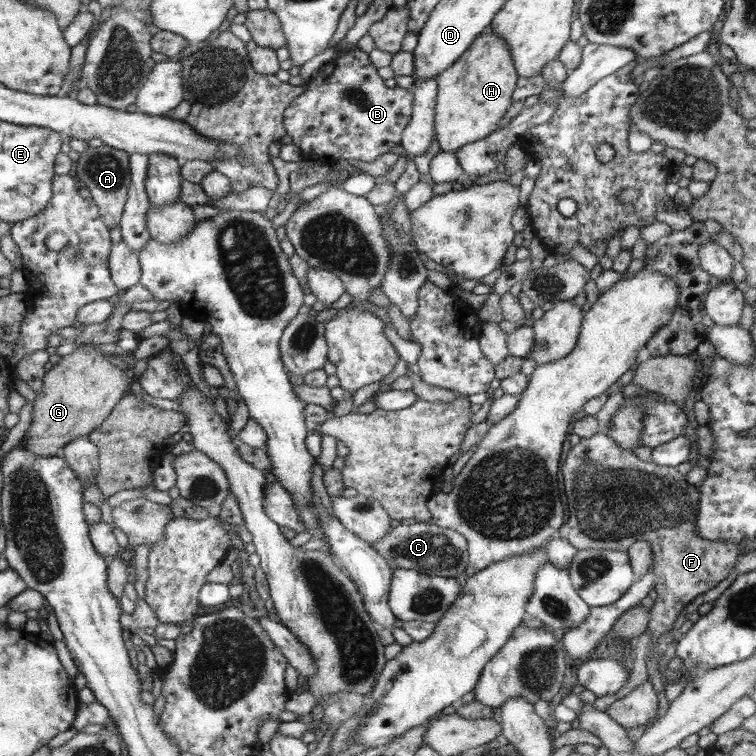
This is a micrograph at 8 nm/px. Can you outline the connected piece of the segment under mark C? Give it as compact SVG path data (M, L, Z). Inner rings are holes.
M431 522L408 524L408 526L400 524L396 528L391 528L384 539L372 543L372 548L387 561L393 559L398 568L416 570L428 576L457 577L459 574L464 574L469 558L468 544L462 534L442 529Z

